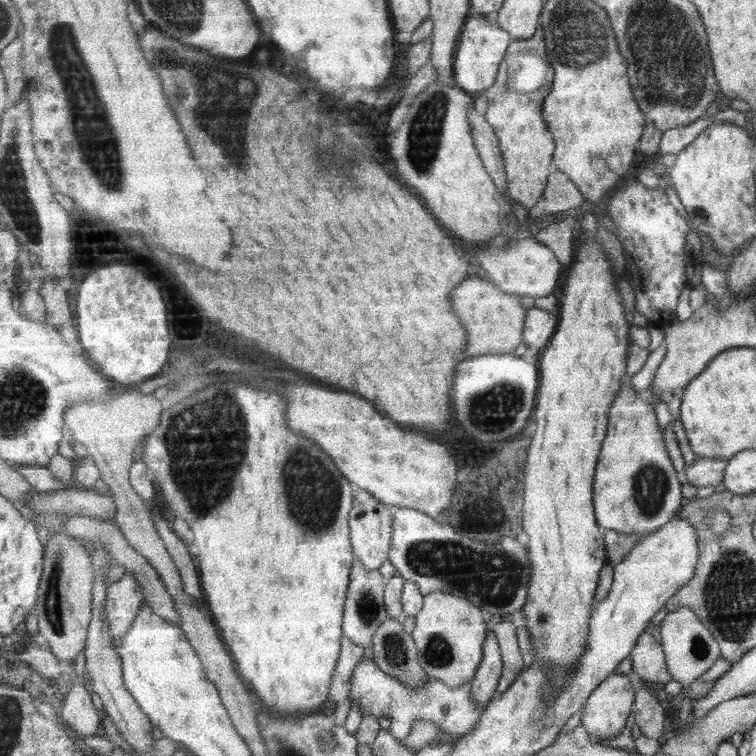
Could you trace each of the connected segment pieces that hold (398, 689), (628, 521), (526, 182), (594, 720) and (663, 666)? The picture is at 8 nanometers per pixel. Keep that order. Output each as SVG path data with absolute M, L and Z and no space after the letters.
M361 659L352 674L351 700L358 702L361 715L372 714L377 718L389 718L391 731L397 740L405 740L418 718L436 722L442 732L455 737L467 736L477 726L485 708L473 698L472 682L460 687L452 687L442 680L431 677L424 687L410 689L371 659Z
M631 377L626 378L610 408L608 435L602 444L596 468L594 501L596 519L603 530L615 530L626 535L638 534L643 538L673 520L687 501L681 494L684 480L677 477L675 466L665 448L665 438L657 418L655 403L651 401L647 391L638 392L633 385Z
M539 26L531 39L512 41L501 63L496 83L484 92L488 100L485 115L500 140L510 182L508 191L517 203L528 209L537 206L547 188L556 151L556 141L544 119L544 100L553 88L555 68L549 64L543 30Z
M615 672L605 679L583 708L581 724L601 739L612 739L628 726L636 702L631 680L627 675Z
M650 630L637 641L630 658L634 662L634 671L643 681L666 683L674 680L666 663L664 645L655 640Z

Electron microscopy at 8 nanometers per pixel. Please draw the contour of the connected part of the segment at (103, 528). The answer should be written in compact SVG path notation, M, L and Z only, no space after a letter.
M73 514L64 520L64 532L77 539L87 539L93 543L103 543L104 547L113 555L119 565L126 566L127 572L131 571L144 589L144 600L159 615L168 620L171 624L181 626L182 618L177 610L174 596L166 590L158 570L143 556L123 534L123 531L113 521L97 519L91 516Z

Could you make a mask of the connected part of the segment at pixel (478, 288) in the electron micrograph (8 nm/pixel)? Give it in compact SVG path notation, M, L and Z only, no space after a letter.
M477 272L469 276L457 292L453 292L453 308L461 319L461 325L468 329L467 357L511 353L524 342L524 327L528 320L528 310L523 308L519 296L500 290L493 281L488 281Z

